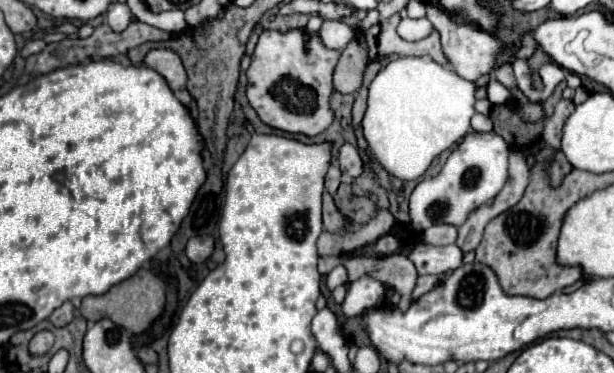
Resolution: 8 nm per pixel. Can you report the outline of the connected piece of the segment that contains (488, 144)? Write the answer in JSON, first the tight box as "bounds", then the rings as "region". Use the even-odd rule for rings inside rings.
{"bounds":[409,132,509,232],"region":[[[471,132],[463,138],[463,142],[449,154],[441,172],[433,178],[421,180],[409,196],[409,216],[411,224],[417,232],[427,230],[435,224],[451,224],[461,226],[467,216],[493,200],[503,184],[507,182],[507,158],[509,146],[495,132]]]}

